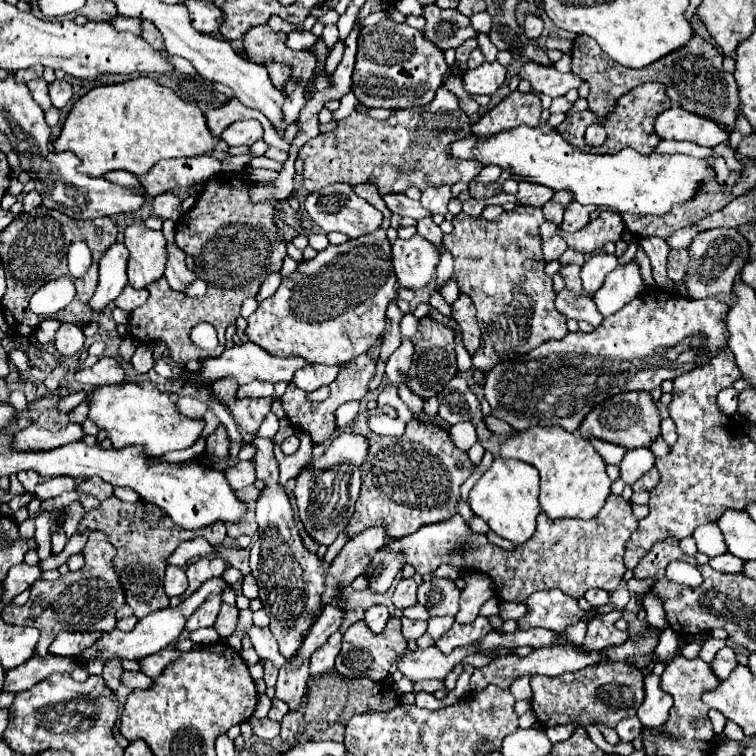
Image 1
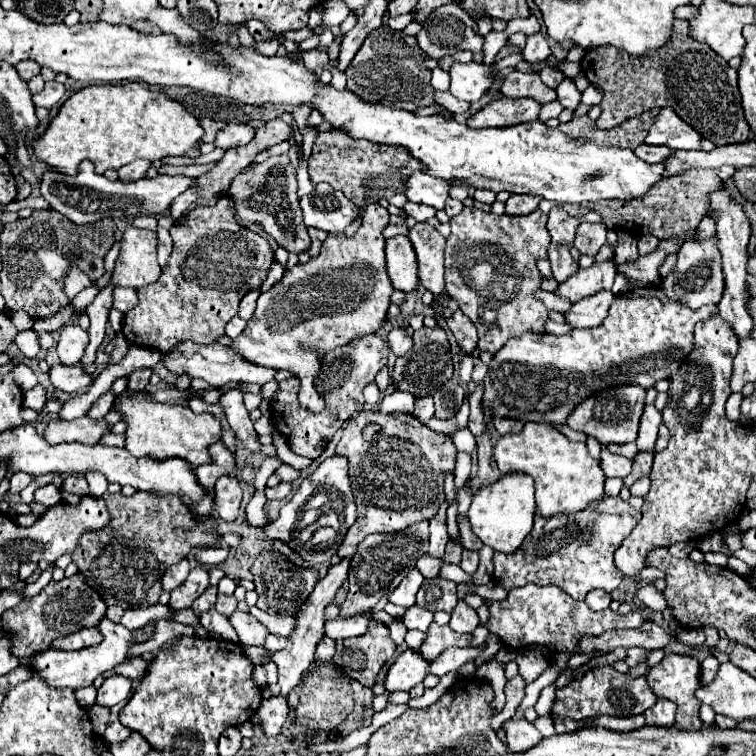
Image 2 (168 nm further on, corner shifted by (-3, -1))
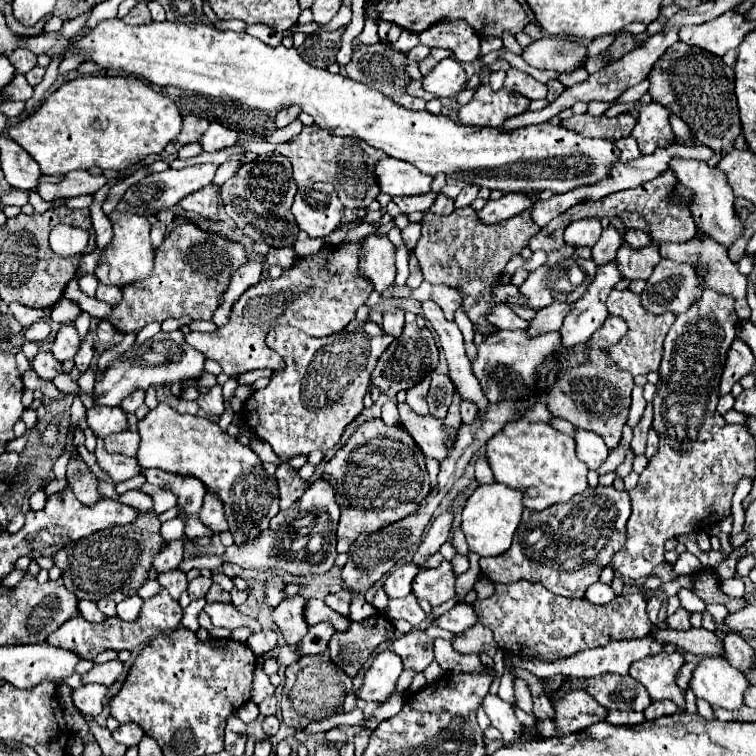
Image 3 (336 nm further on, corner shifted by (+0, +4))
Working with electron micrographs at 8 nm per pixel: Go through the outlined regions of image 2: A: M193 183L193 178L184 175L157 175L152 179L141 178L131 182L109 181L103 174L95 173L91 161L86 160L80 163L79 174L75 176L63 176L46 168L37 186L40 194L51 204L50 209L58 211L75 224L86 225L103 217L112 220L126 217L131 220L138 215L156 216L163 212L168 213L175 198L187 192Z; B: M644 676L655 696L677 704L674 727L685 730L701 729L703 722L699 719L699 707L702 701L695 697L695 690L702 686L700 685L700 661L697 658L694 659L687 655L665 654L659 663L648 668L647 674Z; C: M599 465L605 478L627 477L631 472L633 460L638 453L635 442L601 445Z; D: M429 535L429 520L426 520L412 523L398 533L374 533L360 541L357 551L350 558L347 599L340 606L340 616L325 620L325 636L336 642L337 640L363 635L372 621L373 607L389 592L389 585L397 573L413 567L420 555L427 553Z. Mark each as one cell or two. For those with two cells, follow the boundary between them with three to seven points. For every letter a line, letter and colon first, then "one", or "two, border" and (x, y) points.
A: one
B: one
C: two, border (606, 445), (611, 452), (632, 460)
D: two, border (340, 616), (365, 615), (370, 618)

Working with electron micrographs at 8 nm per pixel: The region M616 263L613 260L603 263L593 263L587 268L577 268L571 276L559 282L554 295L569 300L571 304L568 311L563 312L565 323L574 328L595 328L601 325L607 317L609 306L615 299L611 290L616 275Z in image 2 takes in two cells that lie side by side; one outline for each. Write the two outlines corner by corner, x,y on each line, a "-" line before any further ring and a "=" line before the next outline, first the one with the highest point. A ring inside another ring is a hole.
613,260
593,263
587,268
577,268
571,276
559,282
554,295
574,304
603,291
610,291
616,275
=
603,291
597,293
591,297
577,301
574,304
571,304
568,311
563,312
563,317
565,317
565,323
574,328
595,328
601,325
604,317
607,317
609,306
615,299
615,296
612,291

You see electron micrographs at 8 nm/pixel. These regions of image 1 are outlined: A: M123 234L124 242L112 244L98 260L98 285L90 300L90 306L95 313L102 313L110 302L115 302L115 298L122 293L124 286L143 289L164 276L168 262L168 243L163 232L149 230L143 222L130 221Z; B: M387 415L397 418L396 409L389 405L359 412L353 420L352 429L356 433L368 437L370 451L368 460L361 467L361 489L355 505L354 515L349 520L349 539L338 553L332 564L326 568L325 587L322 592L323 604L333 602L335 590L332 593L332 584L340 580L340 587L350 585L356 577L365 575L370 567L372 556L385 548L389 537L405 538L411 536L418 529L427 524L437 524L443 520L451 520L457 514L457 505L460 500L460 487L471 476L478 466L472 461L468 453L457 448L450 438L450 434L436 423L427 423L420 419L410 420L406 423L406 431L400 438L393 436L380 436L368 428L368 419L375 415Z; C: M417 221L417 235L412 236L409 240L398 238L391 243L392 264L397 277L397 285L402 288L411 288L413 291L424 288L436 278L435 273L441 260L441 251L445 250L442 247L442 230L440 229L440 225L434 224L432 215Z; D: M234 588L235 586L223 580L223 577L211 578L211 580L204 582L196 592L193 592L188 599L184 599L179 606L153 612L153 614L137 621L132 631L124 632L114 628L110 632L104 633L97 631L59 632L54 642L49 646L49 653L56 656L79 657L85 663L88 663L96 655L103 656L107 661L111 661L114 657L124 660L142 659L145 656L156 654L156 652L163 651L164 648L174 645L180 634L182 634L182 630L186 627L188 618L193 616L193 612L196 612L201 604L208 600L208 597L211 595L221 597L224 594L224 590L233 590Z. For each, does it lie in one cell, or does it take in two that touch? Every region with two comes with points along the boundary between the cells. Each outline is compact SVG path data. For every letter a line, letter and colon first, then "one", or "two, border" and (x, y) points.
A: two, border (123, 242), (128, 251), (126, 263), (126, 280), (128, 284)
B: two, border (389, 536), (386, 528), (381, 524), (366, 527), (349, 539)
C: two, border (417, 235), (425, 237), (440, 251)
D: two, border (102, 633), (95, 643), (82, 651), (79, 656)

